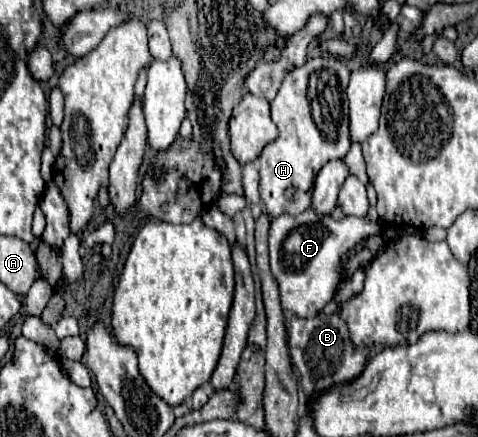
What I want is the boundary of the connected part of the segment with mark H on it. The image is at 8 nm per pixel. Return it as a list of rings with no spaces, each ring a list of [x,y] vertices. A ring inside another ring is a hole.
[[[310,58],[304,66],[292,70],[278,90],[276,98],[270,104],[272,120],[278,126],[278,138],[264,146],[260,154],[260,196],[266,204],[266,210],[272,218],[280,214],[302,214],[312,206],[312,188],[314,178],[318,170],[334,158],[344,158],[350,148],[350,124],[348,124],[348,98],[346,98],[346,86],[348,86],[350,70],[336,58]]]

